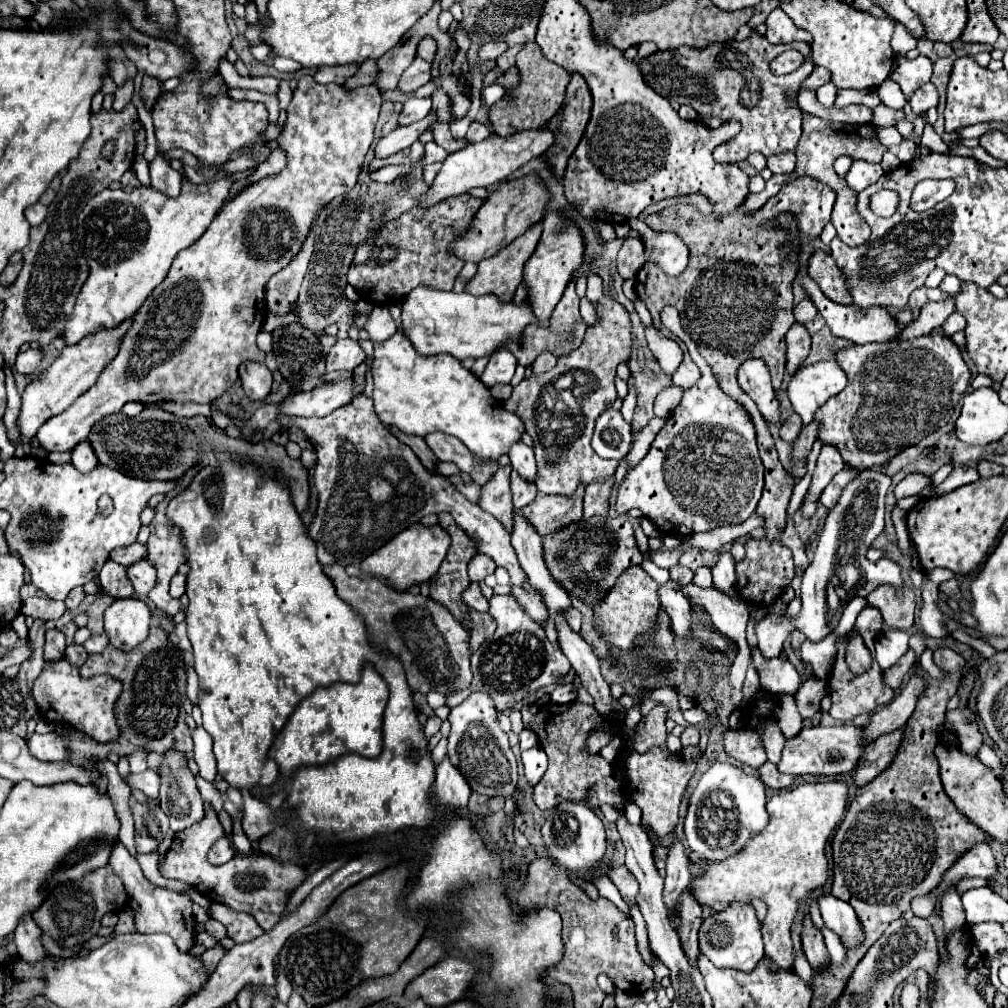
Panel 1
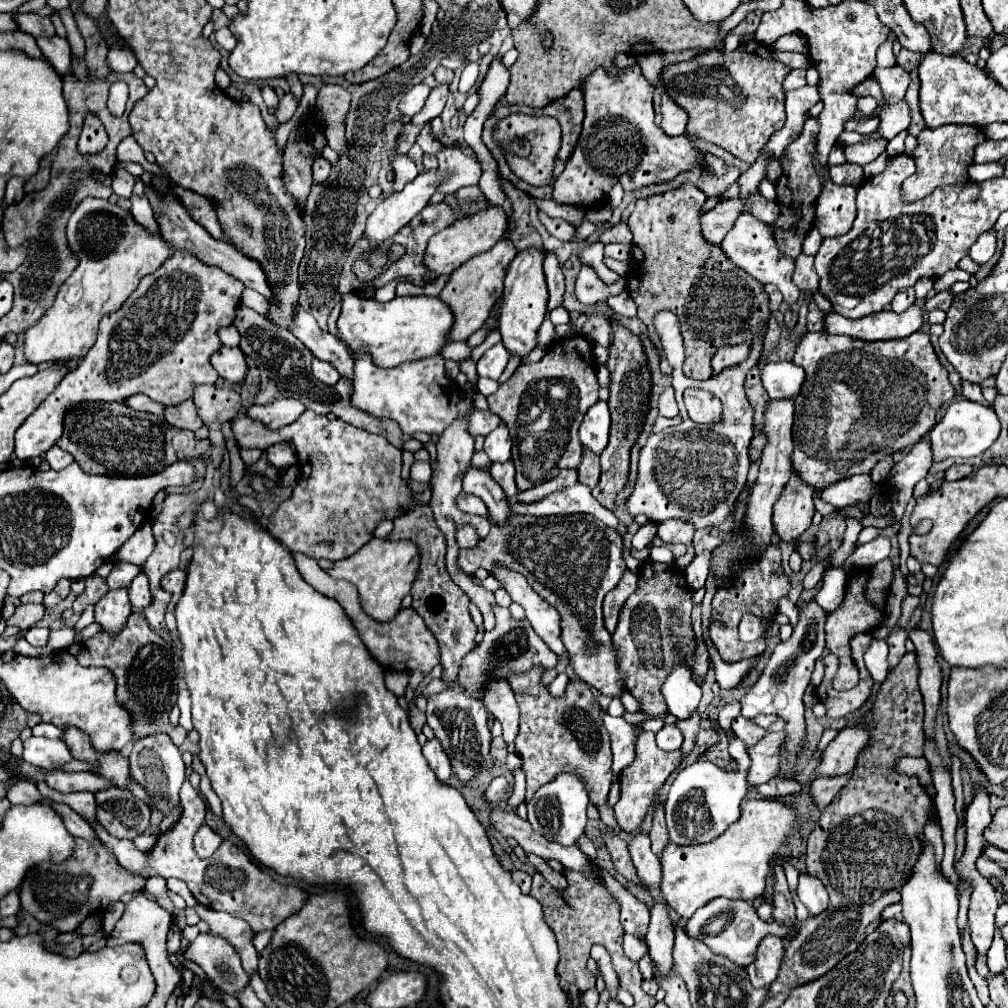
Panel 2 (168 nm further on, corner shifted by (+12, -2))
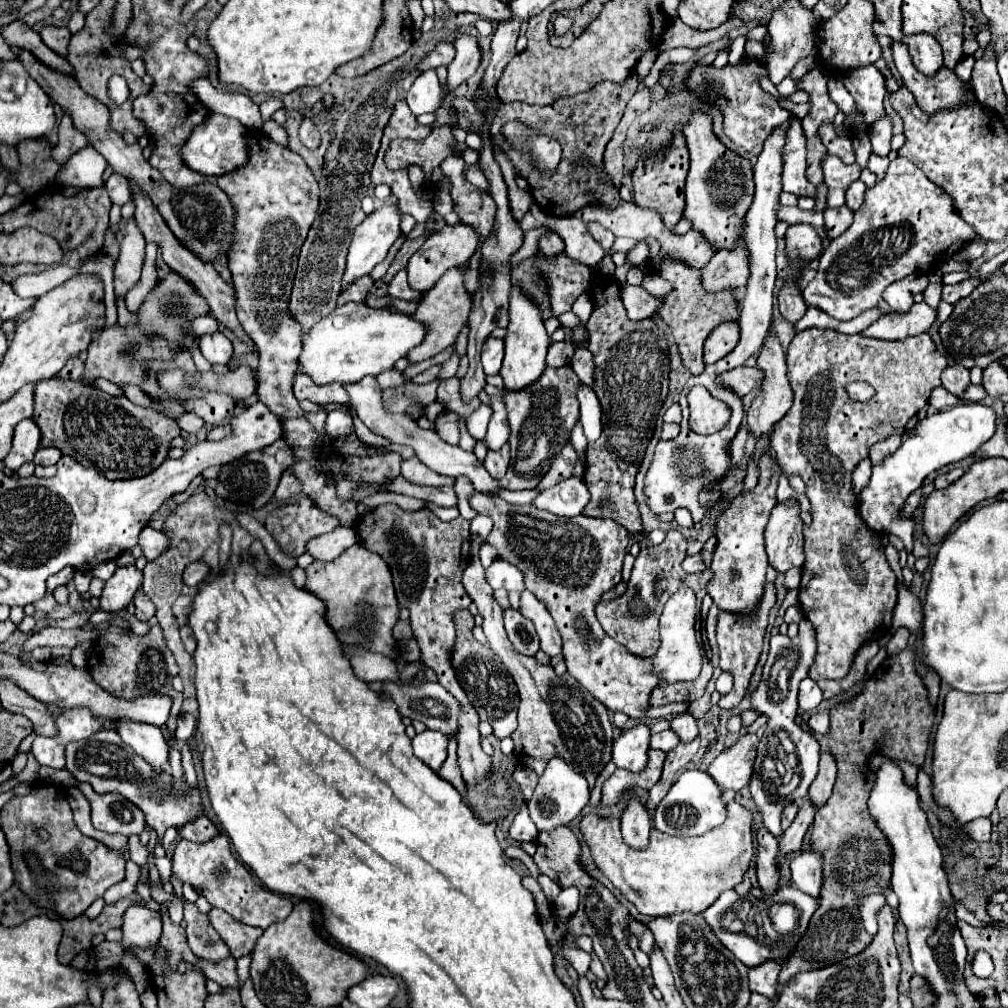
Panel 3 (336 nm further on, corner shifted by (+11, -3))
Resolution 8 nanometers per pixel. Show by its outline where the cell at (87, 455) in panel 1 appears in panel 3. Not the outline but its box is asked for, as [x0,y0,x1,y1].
[33,448,63,466]

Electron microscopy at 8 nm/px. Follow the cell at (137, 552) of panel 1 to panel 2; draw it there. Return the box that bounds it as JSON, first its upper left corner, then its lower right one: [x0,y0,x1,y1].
[114,523,154,567]

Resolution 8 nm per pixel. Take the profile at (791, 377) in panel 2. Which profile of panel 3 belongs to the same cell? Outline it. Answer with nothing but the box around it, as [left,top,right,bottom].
[721,366,765,396]

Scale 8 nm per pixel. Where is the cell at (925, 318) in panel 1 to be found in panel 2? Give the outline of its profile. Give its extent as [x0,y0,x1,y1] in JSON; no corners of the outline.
[924,291,954,311]

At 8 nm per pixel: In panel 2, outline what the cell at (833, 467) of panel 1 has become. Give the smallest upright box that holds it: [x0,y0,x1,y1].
[774,475,816,561]

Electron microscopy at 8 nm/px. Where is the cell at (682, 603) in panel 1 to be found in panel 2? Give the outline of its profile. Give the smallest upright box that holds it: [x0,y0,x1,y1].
[664,663,702,719]

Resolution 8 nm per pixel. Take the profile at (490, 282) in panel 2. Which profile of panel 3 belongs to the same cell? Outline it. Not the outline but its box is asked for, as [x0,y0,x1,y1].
[407,266,473,362]

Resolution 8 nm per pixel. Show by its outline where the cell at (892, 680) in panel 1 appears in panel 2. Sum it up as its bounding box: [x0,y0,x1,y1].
[888,629,908,669]

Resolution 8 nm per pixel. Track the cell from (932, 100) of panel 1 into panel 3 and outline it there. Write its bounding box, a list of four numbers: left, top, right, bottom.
[869,114,893,156]

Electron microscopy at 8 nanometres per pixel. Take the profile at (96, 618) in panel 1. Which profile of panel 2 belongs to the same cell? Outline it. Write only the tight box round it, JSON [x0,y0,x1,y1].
[74,575,108,613]

